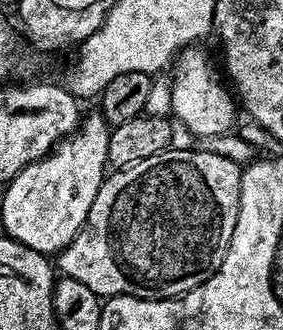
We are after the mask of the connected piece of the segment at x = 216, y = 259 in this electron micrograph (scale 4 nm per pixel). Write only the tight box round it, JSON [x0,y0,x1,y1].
[59,149,241,299]

